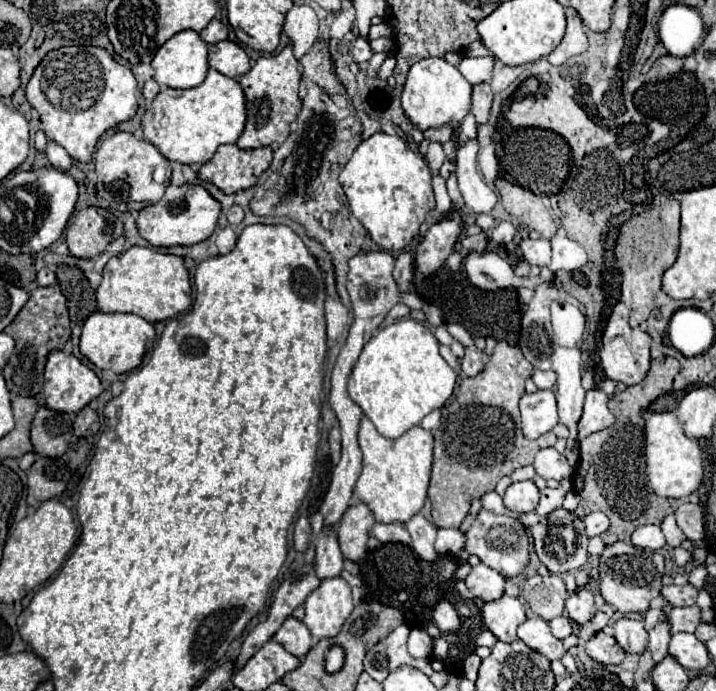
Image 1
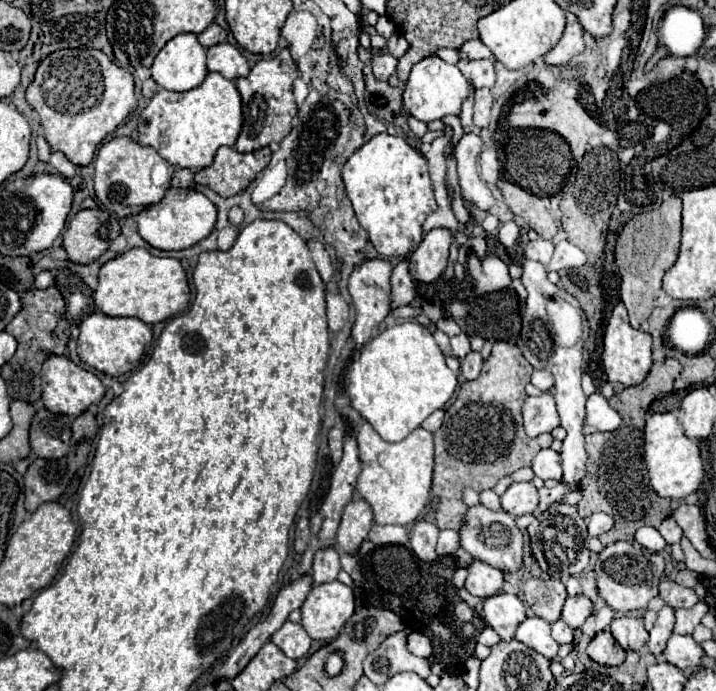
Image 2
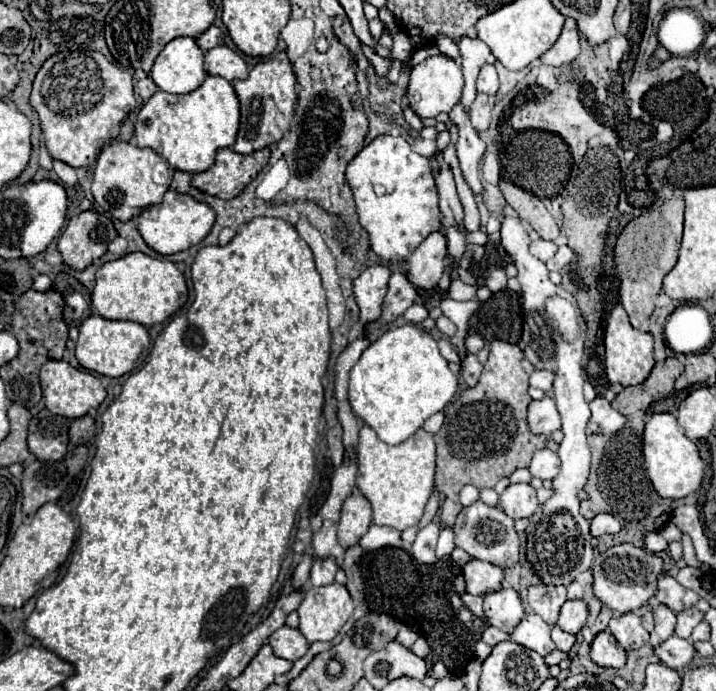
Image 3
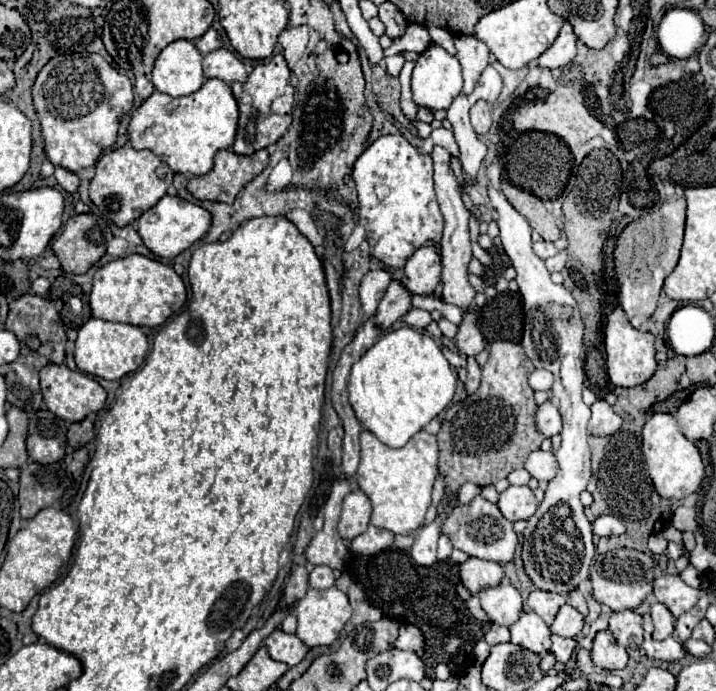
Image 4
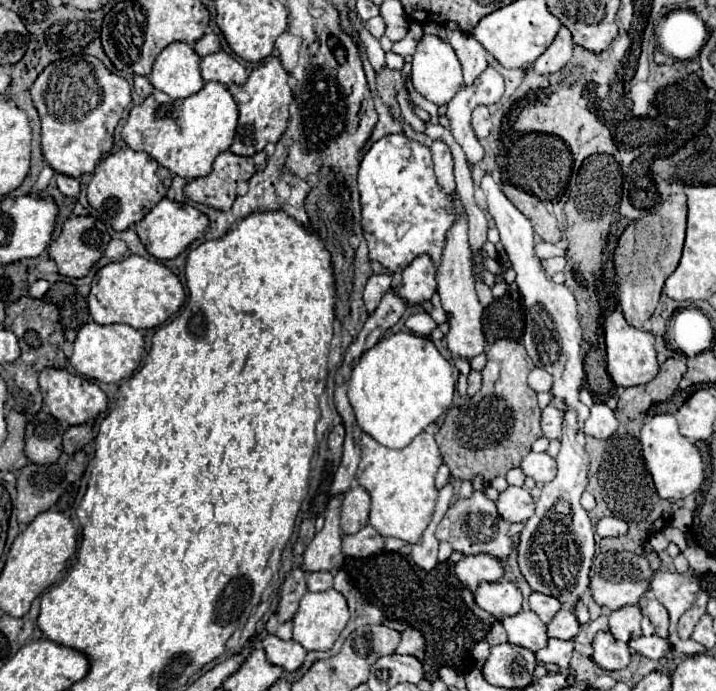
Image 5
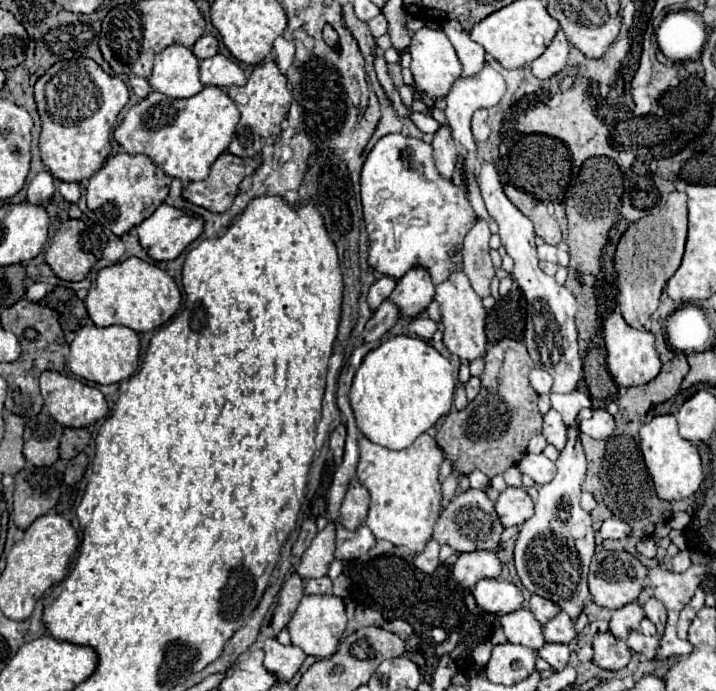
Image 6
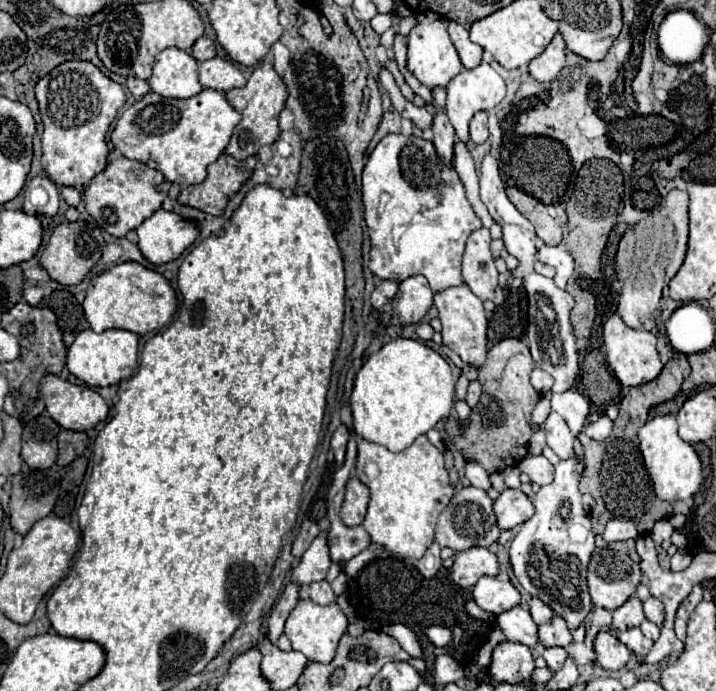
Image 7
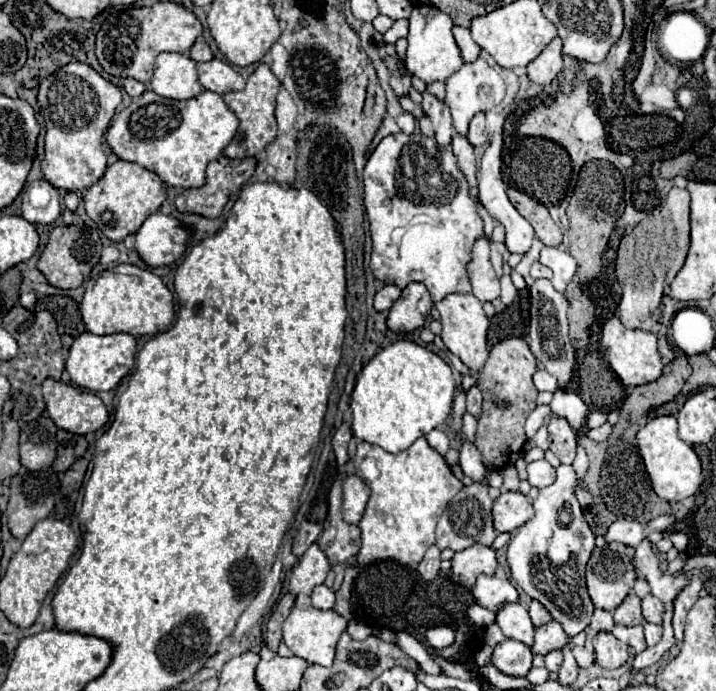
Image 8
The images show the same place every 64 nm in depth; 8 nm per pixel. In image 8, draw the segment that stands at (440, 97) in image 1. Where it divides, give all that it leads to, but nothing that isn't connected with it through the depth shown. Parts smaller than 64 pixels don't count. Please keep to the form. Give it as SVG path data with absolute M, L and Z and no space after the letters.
M416 6L410 16L410 32L408 32L408 52L406 52L406 68L424 80L426 84L444 82L454 72L462 68L462 56L452 36L452 18L440 12L434 6Z

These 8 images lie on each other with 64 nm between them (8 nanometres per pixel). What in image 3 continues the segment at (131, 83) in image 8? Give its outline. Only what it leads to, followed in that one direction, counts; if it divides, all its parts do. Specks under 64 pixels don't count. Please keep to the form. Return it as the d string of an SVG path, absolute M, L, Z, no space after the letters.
M146 76L144 80L138 82L138 92L140 92L140 96L142 96L144 100L148 100L156 90L158 90L158 86L154 84L154 80L152 80L150 76Z

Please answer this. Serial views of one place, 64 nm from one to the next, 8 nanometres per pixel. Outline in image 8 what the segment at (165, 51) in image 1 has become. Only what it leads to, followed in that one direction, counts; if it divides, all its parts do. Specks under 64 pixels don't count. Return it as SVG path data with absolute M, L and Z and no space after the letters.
M180 52L158 54L150 88L158 96L172 100L188 100L204 90L198 82L196 62Z

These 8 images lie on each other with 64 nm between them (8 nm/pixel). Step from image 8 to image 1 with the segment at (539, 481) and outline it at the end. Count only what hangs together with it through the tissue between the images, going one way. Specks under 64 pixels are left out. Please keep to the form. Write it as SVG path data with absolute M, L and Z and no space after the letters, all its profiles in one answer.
M542 448L536 454L534 470L538 476L546 480L564 480L570 478L570 464L564 454L556 452L556 448Z

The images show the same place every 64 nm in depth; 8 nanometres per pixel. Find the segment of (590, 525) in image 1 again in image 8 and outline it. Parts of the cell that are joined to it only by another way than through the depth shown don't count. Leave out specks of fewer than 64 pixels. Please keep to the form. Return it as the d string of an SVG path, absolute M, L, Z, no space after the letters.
M616 520L608 526L606 532L606 542L622 542L628 546L638 546L642 538L650 534L650 526L642 526L636 520Z

